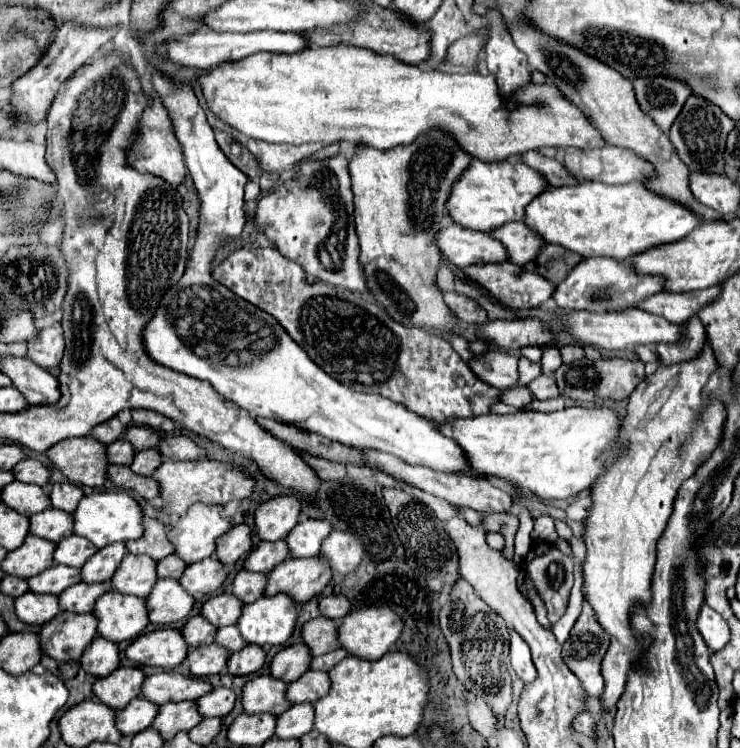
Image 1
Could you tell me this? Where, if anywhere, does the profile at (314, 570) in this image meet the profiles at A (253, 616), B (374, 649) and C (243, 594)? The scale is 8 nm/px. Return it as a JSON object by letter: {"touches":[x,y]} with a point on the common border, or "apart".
{"A":{"touches":[285,595]},"B":"apart","C":{"touches":[264,585]}}

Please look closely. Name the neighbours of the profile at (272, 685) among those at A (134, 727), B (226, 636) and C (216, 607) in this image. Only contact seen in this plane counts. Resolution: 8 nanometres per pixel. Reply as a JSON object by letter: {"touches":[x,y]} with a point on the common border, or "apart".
{"A":"apart","B":"apart","C":"apart"}

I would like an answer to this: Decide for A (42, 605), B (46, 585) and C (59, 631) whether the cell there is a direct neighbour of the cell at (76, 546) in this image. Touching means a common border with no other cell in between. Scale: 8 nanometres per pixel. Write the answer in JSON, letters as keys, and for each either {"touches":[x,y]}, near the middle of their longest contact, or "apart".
{"A":"apart","B":{"touches":[68,565]},"C":"apart"}

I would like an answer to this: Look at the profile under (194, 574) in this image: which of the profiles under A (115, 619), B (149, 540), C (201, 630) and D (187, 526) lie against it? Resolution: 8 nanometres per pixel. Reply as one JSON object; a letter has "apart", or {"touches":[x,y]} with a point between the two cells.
{"A":"apart","B":"apart","C":"apart","D":{"touches":[199,561]}}

